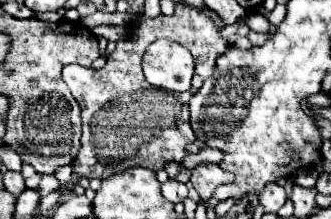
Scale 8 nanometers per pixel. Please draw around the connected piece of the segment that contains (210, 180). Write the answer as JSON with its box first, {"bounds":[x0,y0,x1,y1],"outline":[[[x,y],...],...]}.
{"bounds":[190,163,234,201],"outline":[[[202,163],[192,169],[190,181],[192,181],[192,187],[198,191],[198,195],[204,201],[210,201],[210,197],[218,185],[226,185],[226,183],[234,181],[234,173],[228,173],[214,163]]]}

